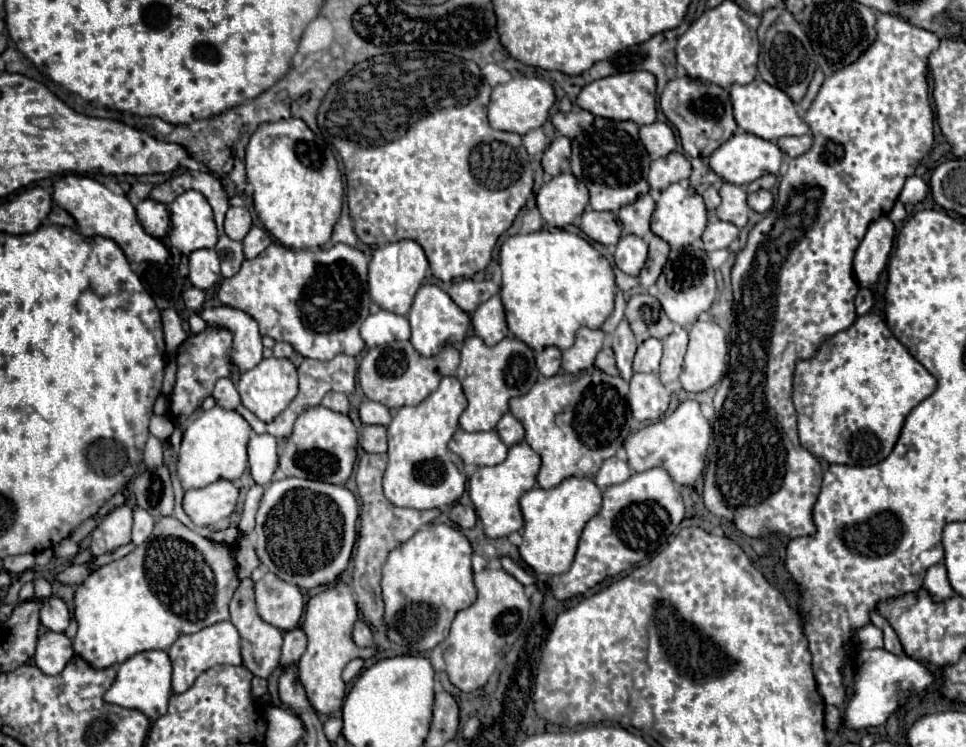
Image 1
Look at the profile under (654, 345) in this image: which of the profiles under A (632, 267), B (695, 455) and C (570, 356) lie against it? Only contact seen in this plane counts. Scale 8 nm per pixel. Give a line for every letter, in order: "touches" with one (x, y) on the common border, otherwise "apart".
A: apart
B: apart
C: apart

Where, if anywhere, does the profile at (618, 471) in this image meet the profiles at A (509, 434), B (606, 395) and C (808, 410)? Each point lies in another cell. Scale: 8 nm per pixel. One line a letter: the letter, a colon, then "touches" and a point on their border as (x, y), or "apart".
A: apart
B: touches (602, 463)
C: apart

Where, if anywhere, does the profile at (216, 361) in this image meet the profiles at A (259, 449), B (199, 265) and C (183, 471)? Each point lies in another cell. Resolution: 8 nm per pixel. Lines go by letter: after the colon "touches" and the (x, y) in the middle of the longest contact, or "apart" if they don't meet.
A: apart
B: apart
C: touches (190, 417)

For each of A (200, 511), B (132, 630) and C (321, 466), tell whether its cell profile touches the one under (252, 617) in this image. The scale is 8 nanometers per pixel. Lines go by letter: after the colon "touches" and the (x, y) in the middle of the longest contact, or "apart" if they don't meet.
A: apart
B: touches (231, 598)
C: apart

